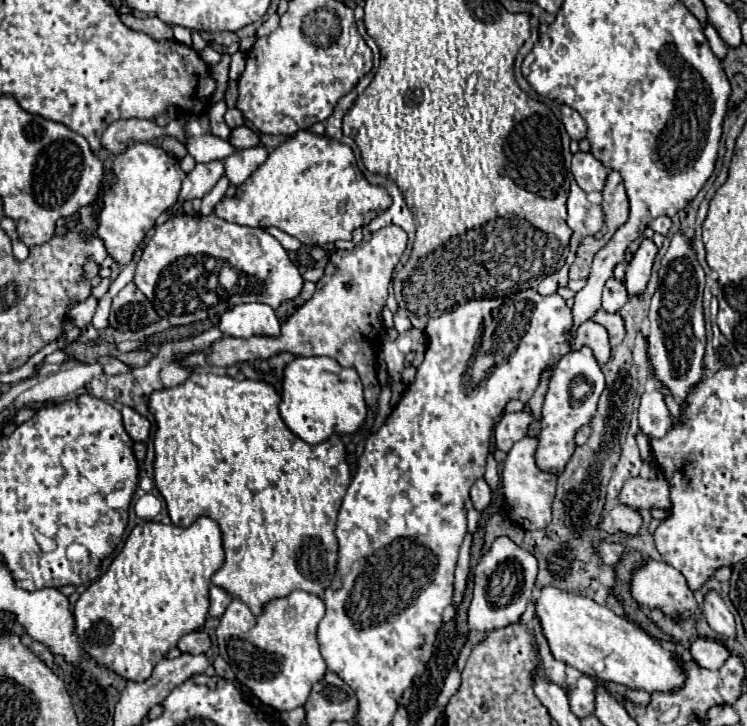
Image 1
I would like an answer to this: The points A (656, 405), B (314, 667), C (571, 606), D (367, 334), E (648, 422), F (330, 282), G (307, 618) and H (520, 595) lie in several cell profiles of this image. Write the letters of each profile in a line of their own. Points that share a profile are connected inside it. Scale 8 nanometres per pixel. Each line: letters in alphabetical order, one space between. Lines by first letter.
A E
B G
C
D F
H

